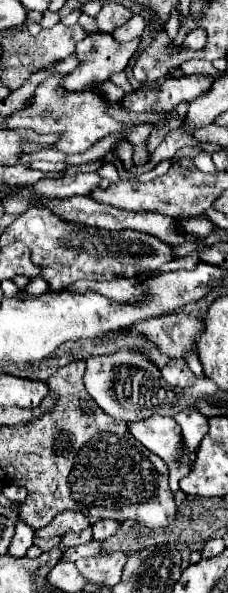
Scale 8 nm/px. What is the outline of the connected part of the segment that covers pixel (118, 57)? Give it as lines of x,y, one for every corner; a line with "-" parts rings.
107,32
89,34
85,40
81,40
81,42
77,44
75,54
77,54
79,66
63,78
61,88
65,88
65,92
83,92
83,90
89,90
91,84
99,86
101,82
109,80
113,74
123,72
125,66
127,66
129,60
131,60
131,56
137,52
139,42
141,42
141,38
135,38
135,40
125,42
125,44
119,44
119,42
117,42
111,34
107,34

